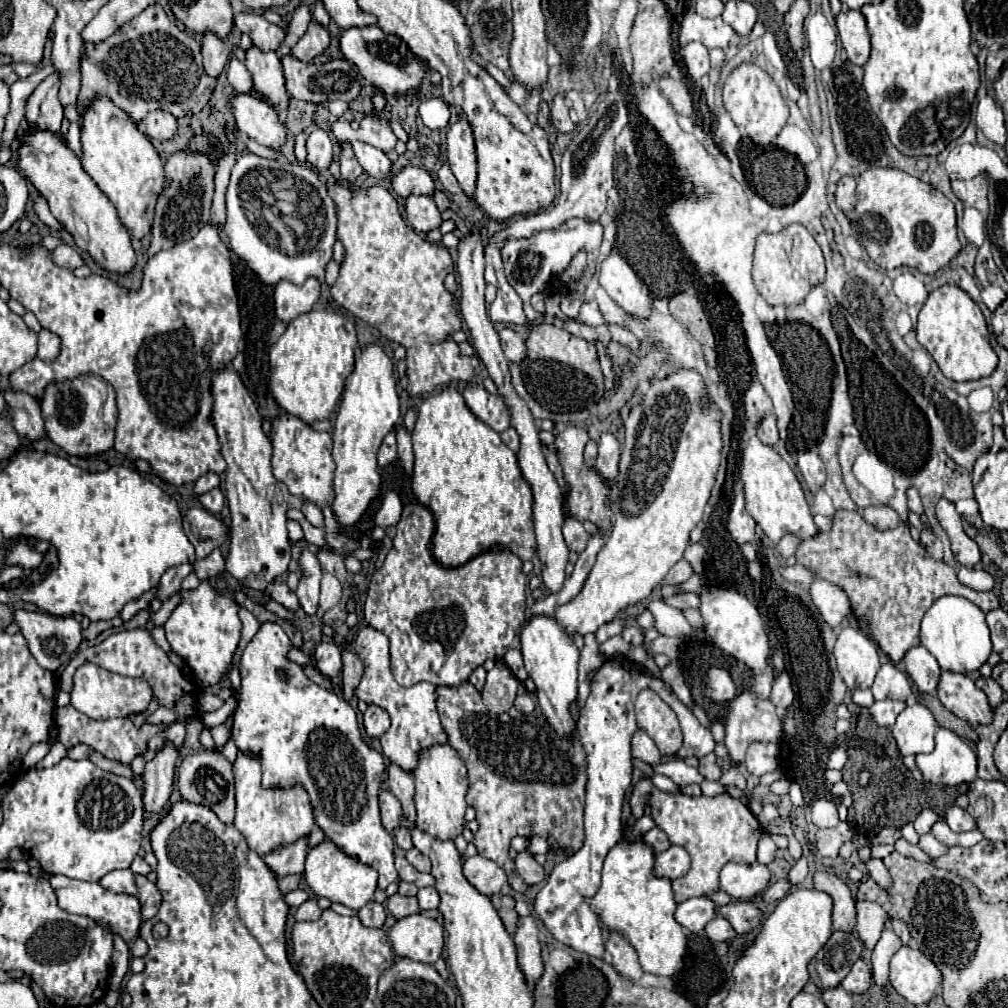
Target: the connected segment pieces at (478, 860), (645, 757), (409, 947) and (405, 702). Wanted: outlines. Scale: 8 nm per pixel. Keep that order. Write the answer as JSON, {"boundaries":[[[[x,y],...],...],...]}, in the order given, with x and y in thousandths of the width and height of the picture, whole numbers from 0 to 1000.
{"boundaries":[[[[479,849],[461,851],[459,869],[465,873],[467,879],[471,879],[481,889],[493,887],[497,883],[497,879],[503,875],[501,865],[489,853],[483,853]]],[[[632,724],[630,726],[628,736],[626,736],[626,742],[628,742],[628,750],[632,754],[638,754],[638,756],[642,756],[646,760],[654,758],[654,754],[656,754],[656,748],[654,748],[650,736],[638,724]]],[[[410,907],[392,915],[386,933],[394,948],[432,956],[439,942],[439,921],[430,911]]],[[[364,621],[356,627],[356,631],[352,635],[352,647],[356,649],[356,653],[362,659],[362,669],[358,673],[358,679],[352,685],[354,692],[364,698],[380,700],[388,710],[388,722],[376,732],[380,750],[386,752],[386,756],[396,760],[398,764],[410,766],[416,756],[418,744],[443,736],[443,728],[438,720],[438,714],[434,708],[434,698],[432,698],[434,681],[428,677],[416,677],[408,683],[396,681],[392,677],[392,673],[388,669],[388,661],[386,661],[386,633],[368,621]]]]}

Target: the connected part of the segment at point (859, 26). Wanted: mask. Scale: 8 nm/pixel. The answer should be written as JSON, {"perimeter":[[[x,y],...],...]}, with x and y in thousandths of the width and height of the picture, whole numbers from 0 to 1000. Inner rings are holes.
{"perimeter":[[[838,8],[828,16],[828,22],[840,58],[850,65],[856,65],[862,58],[862,32],[854,10]]]}

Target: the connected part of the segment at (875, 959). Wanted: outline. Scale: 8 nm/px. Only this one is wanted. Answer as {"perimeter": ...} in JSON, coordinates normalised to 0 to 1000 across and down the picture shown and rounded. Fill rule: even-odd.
{"perimeter":[[[880,921],[876,927],[874,927],[874,931],[872,931],[872,935],[870,935],[870,938],[868,938],[868,942],[866,942],[866,948],[864,948],[864,956],[866,956],[866,970],[868,970],[868,976],[874,980],[874,986],[876,988],[880,988],[880,976],[882,976],[882,954],[884,954],[884,948],[894,940],[896,937],[894,937],[894,933],[890,931],[890,927],[884,923],[884,921]]]}

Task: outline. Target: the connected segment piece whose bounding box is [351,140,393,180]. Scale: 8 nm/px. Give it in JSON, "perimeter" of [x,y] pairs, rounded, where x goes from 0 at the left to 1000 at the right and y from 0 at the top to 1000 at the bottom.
{"perimeter":[[[348,141],[350,145],[350,151],[352,151],[352,157],[354,161],[360,165],[360,169],[364,169],[370,177],[374,179],[382,179],[382,177],[388,177],[388,159],[384,157],[384,153],[376,147],[370,147],[368,143],[362,143],[362,141]]]}

